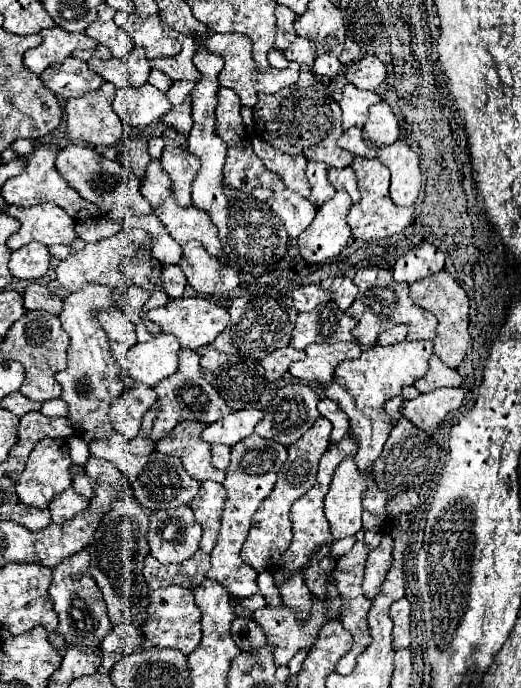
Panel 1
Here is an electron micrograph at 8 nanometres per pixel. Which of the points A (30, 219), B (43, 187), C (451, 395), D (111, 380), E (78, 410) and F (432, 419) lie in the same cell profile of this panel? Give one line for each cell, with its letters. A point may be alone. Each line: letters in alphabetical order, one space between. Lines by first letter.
A
B
C F
D E

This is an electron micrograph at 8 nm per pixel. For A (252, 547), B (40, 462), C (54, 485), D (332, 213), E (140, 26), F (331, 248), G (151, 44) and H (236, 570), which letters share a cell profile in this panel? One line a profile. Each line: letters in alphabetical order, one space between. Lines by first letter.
A
B C
D F
E G
H

